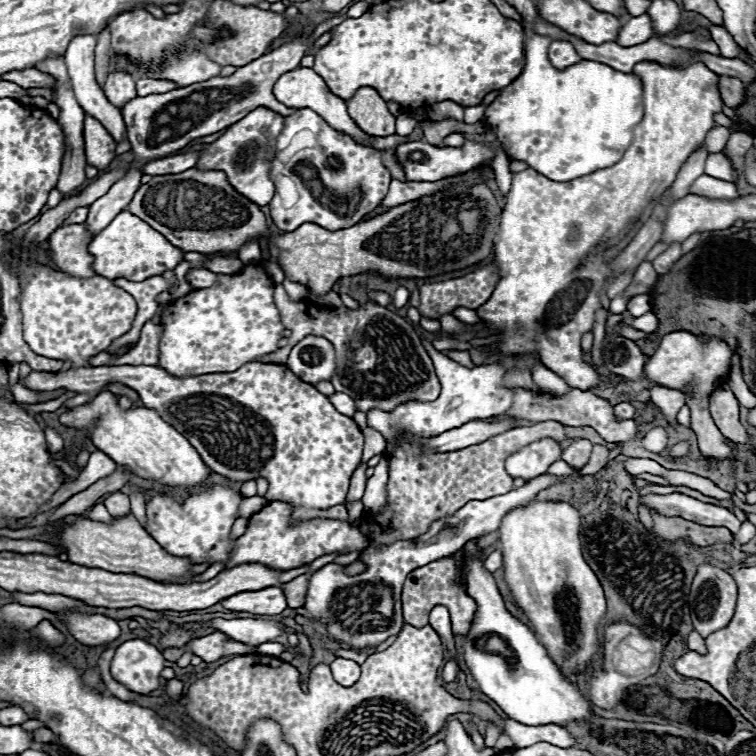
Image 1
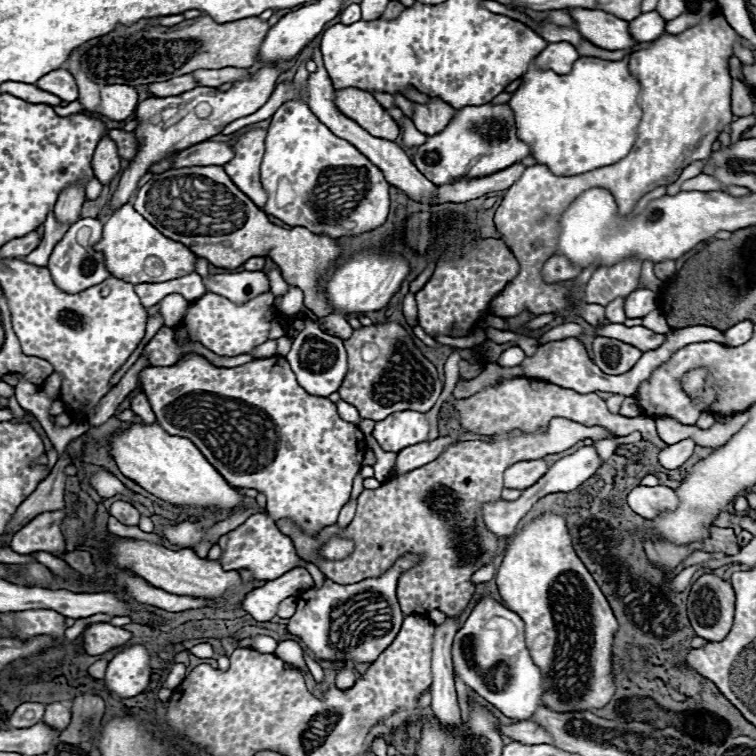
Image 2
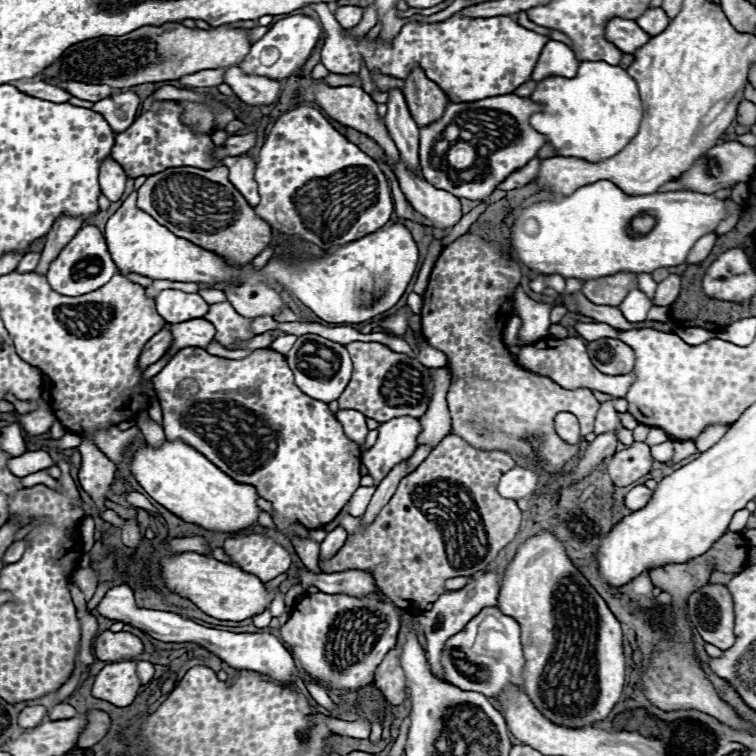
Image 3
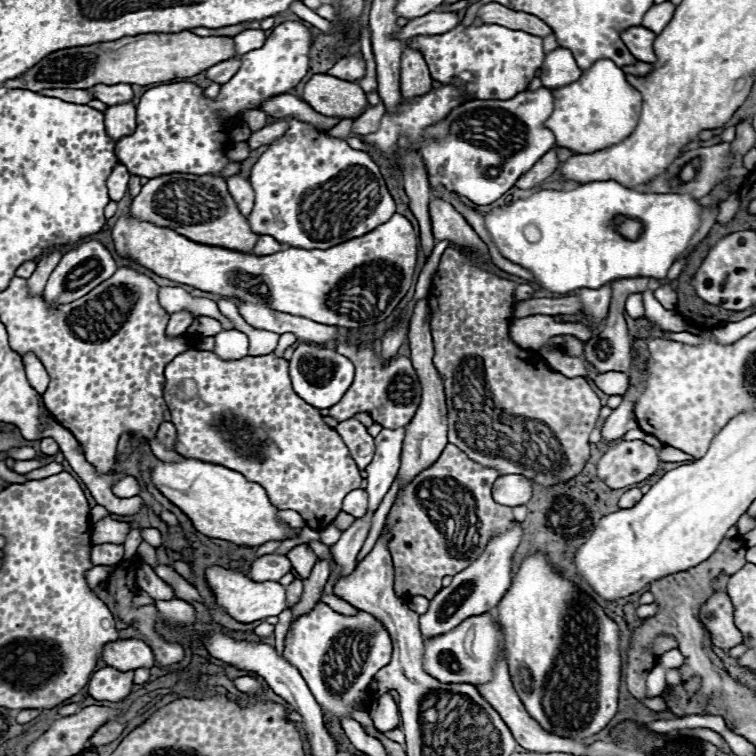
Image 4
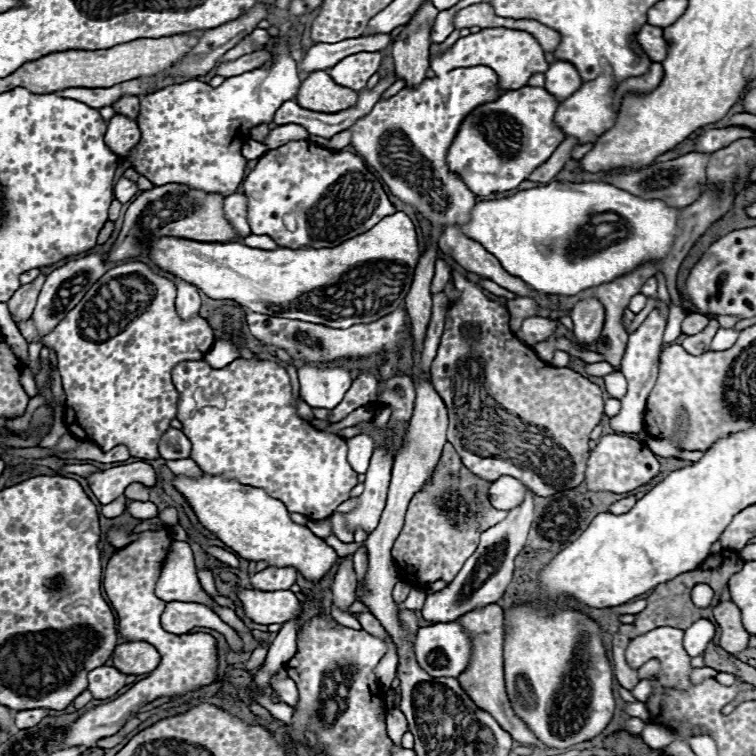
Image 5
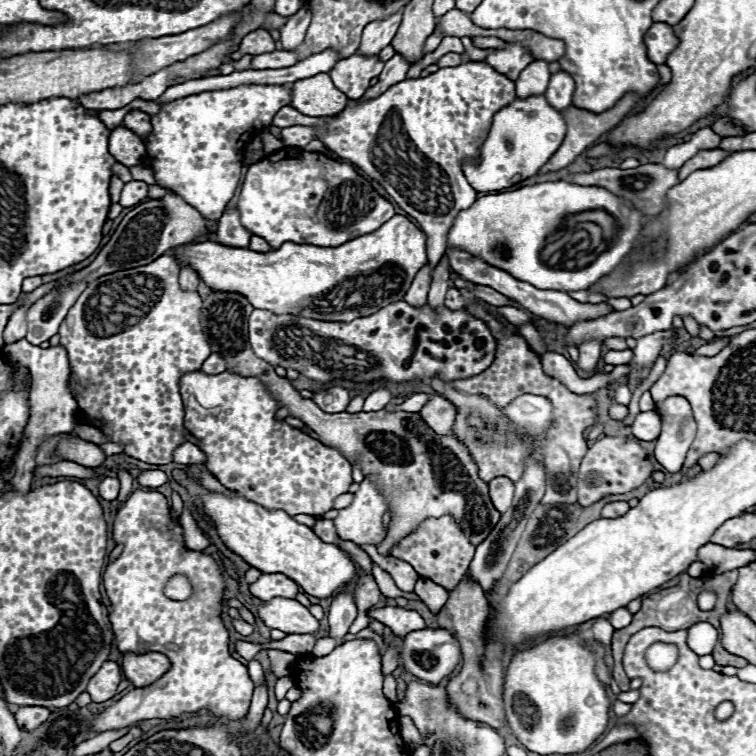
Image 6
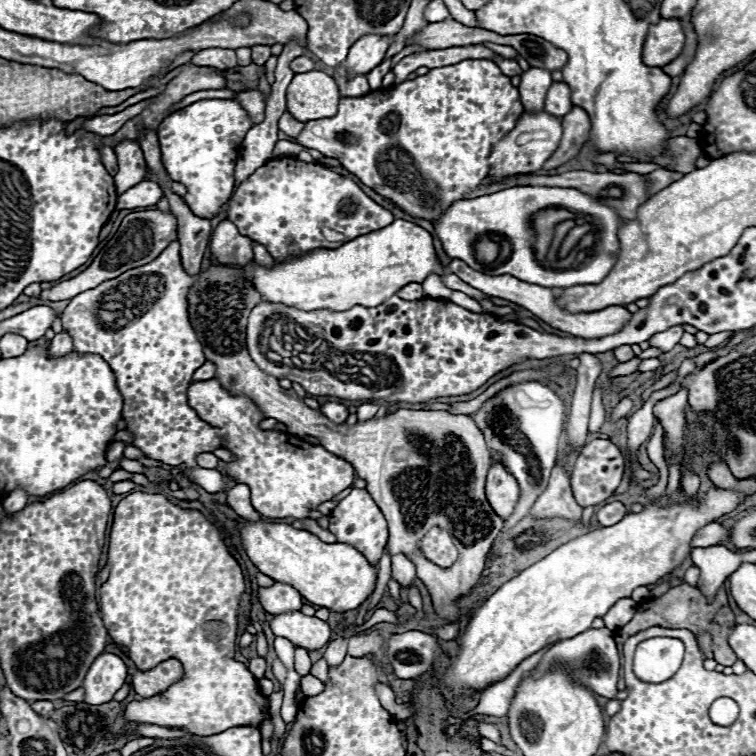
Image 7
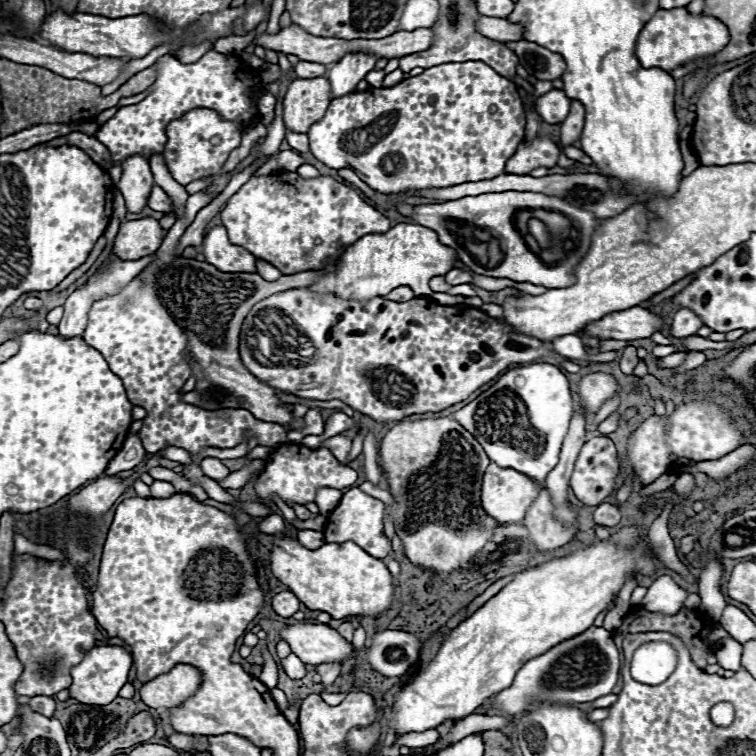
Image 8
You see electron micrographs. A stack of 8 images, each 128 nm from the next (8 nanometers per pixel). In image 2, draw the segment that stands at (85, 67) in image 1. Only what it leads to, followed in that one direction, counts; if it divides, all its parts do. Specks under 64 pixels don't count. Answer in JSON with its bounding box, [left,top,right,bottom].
[68,56,100,110]

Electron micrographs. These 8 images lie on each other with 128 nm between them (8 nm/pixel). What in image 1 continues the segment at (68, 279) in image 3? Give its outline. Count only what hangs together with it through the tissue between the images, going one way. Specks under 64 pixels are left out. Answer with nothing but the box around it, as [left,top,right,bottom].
[48,224,96,278]

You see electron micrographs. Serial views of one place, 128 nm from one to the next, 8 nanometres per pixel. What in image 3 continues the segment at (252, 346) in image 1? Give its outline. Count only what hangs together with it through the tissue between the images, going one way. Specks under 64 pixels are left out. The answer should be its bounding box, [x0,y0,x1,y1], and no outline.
[204,302,254,348]

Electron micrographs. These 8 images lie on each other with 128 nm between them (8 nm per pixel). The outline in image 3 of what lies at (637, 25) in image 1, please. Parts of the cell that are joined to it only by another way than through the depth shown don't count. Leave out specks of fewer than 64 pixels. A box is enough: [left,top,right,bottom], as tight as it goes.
[636,8,670,36]

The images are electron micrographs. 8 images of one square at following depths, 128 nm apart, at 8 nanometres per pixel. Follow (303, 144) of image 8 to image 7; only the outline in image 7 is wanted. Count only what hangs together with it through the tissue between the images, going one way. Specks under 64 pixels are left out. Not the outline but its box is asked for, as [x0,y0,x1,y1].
[278,112,304,138]

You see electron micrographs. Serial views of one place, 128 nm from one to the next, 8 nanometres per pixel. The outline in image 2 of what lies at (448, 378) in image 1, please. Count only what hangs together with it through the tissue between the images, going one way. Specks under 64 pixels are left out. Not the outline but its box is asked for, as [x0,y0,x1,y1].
[372,346,526,452]

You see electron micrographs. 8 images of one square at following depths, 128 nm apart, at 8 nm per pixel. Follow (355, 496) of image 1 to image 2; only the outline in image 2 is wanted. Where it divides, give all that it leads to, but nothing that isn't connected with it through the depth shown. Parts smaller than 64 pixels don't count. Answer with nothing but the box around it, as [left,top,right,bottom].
[338,502,356,528]

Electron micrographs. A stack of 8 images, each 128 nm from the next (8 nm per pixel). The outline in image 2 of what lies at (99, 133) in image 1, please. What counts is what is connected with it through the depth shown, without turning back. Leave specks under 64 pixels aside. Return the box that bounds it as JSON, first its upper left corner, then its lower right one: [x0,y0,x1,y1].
[92,136,120,184]

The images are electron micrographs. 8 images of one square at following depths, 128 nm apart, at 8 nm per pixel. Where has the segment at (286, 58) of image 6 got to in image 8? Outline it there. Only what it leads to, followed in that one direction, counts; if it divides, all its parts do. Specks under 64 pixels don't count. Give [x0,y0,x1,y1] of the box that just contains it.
[294,60,326,78]

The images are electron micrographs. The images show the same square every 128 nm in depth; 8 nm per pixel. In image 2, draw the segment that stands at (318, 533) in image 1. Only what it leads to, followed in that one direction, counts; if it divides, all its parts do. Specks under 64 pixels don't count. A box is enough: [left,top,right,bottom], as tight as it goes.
[220,514,354,580]

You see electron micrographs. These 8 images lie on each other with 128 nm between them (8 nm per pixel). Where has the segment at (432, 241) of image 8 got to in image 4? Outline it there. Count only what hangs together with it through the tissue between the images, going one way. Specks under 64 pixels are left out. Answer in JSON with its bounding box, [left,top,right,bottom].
[112,214,418,328]

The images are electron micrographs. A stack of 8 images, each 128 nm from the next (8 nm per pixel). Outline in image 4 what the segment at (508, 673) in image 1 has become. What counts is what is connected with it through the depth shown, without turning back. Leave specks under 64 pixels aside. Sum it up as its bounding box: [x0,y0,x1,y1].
[424,612,504,684]

